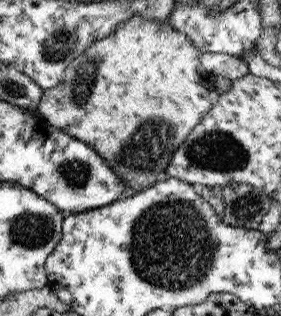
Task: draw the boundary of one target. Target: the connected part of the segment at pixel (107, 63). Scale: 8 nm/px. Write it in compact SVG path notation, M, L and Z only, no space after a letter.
M134 16L118 25L114 33L94 40L86 52L68 64L62 82L45 91L37 110L48 124L61 128L98 152L128 190L142 190L158 182L158 174L166 170L178 146L212 108L214 81L200 62L202 52L169 22L162 24Z

